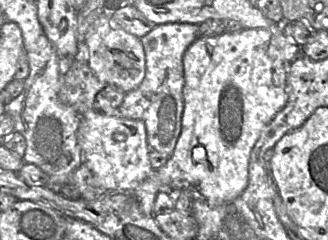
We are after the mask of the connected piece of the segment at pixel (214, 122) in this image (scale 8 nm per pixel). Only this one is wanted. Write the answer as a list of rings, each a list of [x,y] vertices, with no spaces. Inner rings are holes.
[[[265,28],[244,29],[217,36],[198,37],[187,48],[183,55],[185,83],[180,136],[165,165],[154,169],[132,190],[145,215],[154,216],[153,206],[157,193],[169,187],[173,181],[181,181],[184,189],[194,189],[210,205],[229,202],[247,188],[252,148],[264,128],[288,101],[287,72],[290,64],[281,58],[275,47],[271,50],[270,41],[271,33]]]

